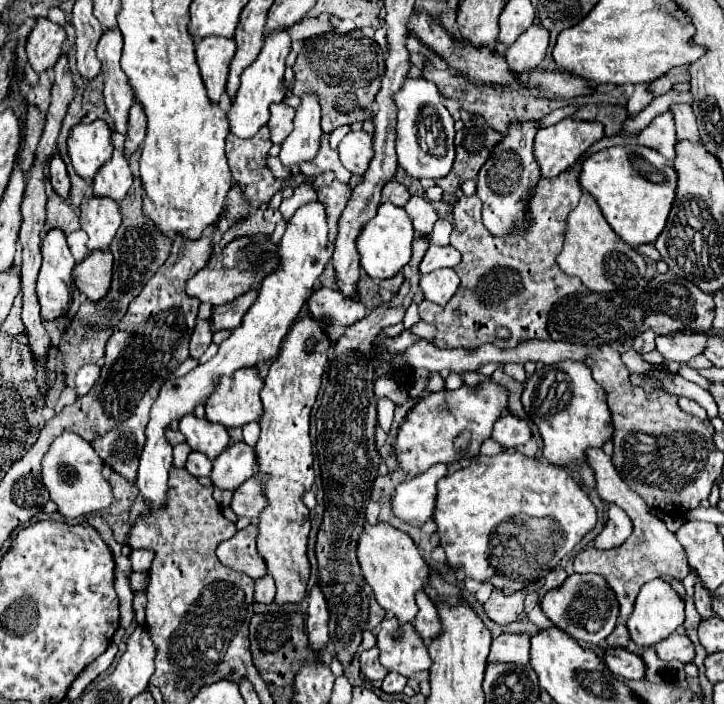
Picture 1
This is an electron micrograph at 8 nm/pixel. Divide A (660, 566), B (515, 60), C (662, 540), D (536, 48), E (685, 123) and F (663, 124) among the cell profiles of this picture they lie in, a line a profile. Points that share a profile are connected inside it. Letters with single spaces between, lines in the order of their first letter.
A C
B D
E
F

